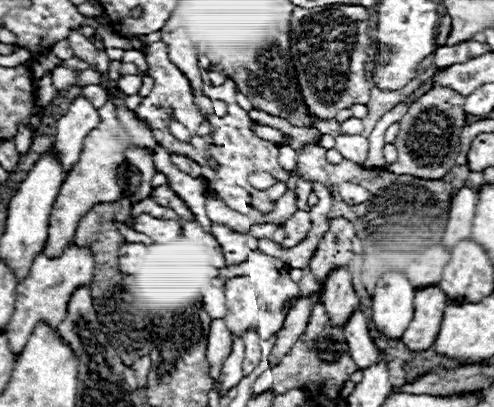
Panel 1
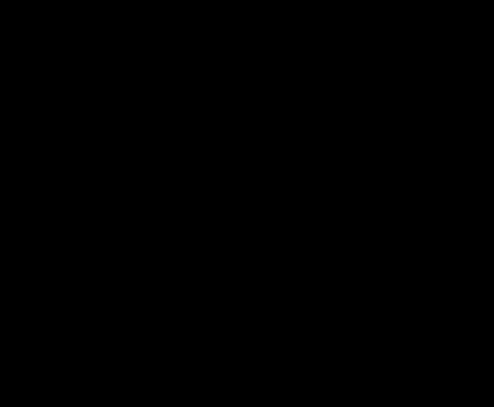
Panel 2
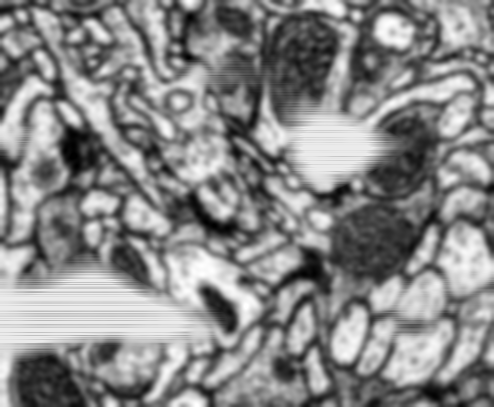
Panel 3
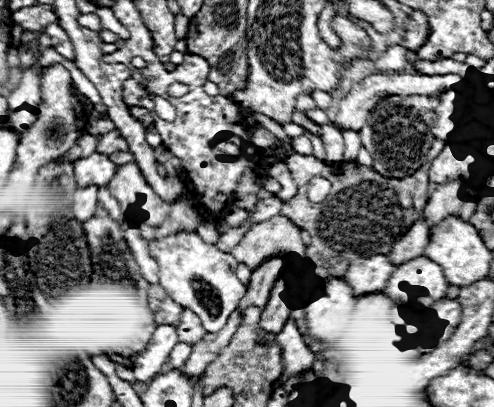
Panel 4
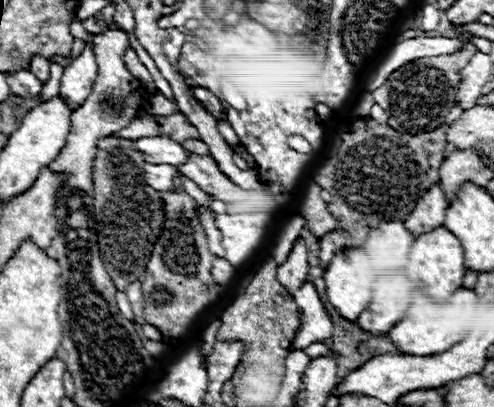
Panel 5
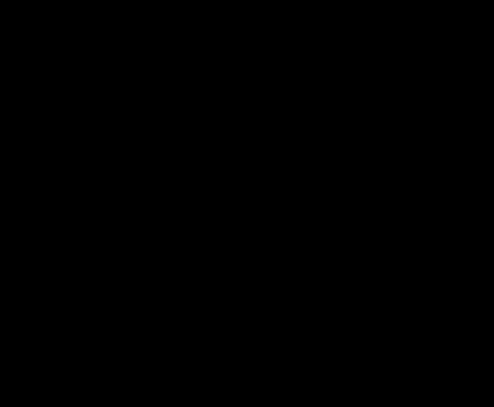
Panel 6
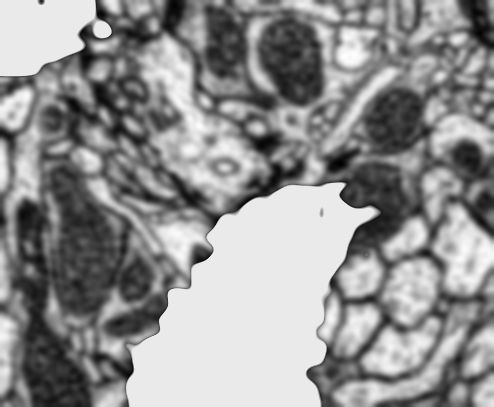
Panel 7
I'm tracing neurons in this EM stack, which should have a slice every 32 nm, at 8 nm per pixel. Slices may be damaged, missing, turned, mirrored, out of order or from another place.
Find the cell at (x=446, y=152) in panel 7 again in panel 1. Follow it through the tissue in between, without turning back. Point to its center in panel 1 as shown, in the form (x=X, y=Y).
(x=488, y=149)

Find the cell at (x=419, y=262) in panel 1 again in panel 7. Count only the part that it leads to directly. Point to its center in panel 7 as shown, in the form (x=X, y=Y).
(x=359, y=278)

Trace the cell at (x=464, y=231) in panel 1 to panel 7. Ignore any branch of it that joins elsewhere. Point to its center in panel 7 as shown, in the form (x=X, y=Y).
(x=414, y=236)

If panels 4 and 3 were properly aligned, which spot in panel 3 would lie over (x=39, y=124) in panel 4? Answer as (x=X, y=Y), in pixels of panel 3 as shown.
(x=26, y=165)

